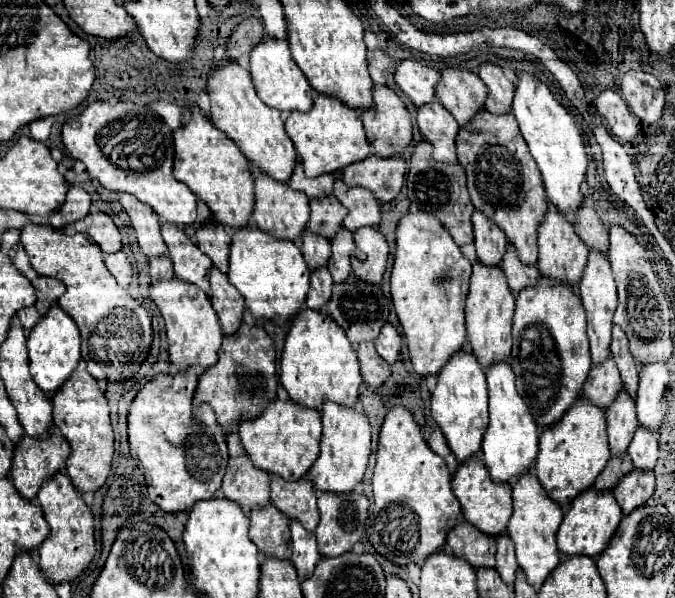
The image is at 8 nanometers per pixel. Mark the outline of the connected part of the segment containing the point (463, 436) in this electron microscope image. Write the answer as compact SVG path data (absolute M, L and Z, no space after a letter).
M468 349L456 351L448 359L448 363L440 369L436 377L436 389L430 395L430 409L434 421L440 425L458 463L480 451L482 435L488 425L488 393L486 393L484 367L480 367L472 351Z

